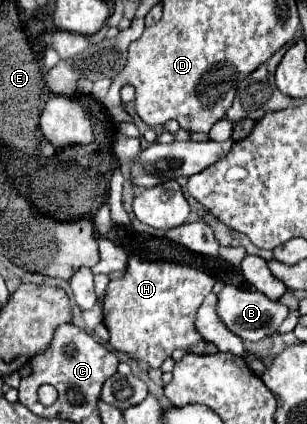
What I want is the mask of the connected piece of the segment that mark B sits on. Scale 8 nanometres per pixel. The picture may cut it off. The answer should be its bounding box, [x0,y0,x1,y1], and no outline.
[215,285,287,341]

